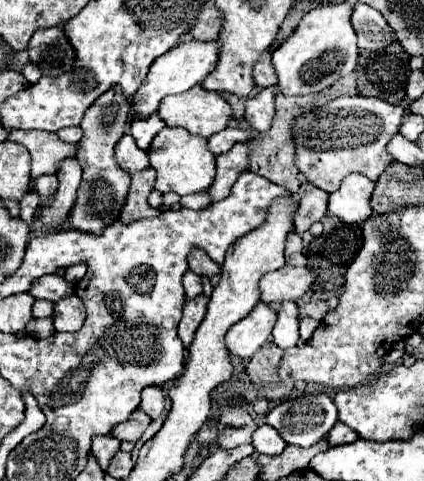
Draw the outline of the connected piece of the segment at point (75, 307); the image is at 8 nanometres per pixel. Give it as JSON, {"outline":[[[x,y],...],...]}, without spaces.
{"outline":[[[72,293],[54,303],[54,327],[56,331],[78,331],[86,319],[82,299]]]}

